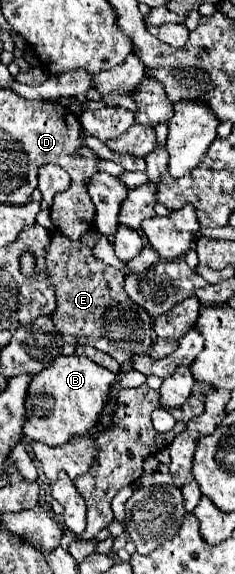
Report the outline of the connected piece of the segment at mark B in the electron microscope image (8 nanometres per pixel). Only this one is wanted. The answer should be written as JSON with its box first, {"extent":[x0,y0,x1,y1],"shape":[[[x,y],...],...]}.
{"extent":[22,355,116,445],"shape":[[[58,355],[46,369],[32,375],[26,393],[26,419],[22,433],[30,441],[42,441],[46,445],[62,445],[74,435],[90,435],[98,423],[100,411],[106,405],[110,385],[116,381],[116,373],[96,365],[88,357]]]}

